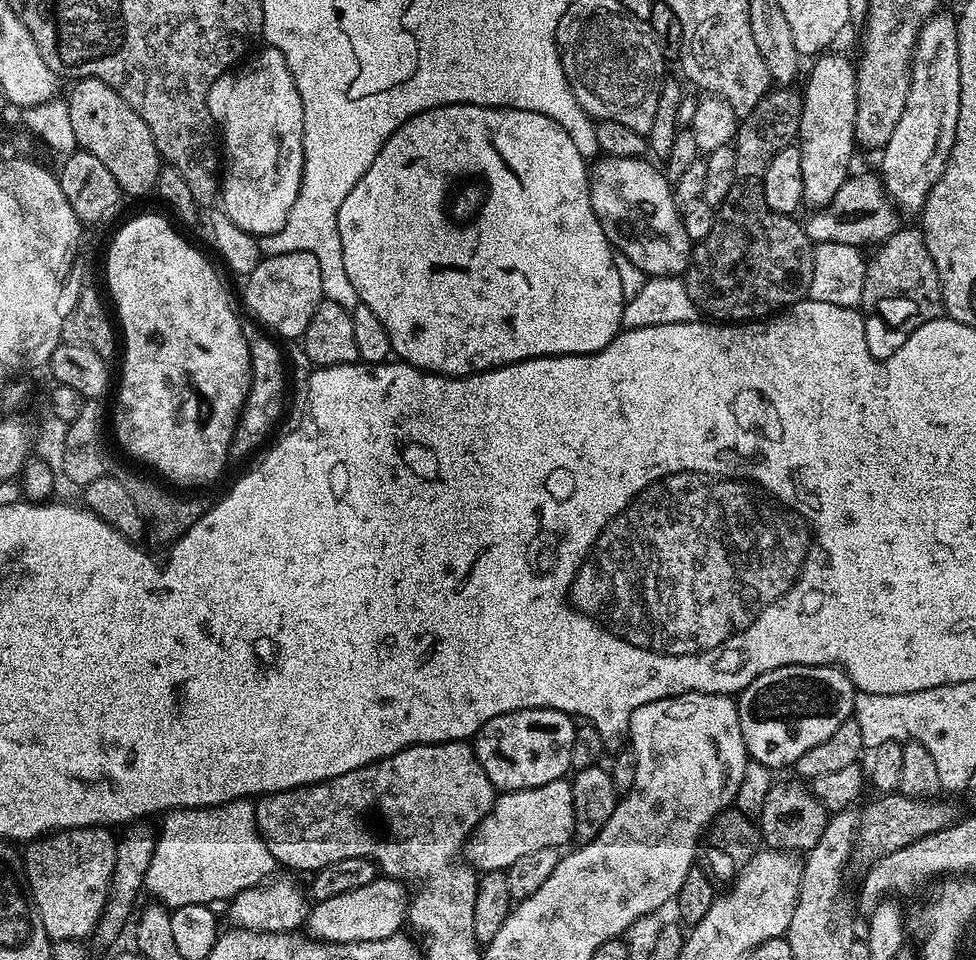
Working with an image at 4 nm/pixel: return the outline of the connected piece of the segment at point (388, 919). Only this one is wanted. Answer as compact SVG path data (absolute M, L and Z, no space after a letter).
M387 878L371 880L366 886L358 886L358 890L315 901L306 921L307 935L313 940L322 940L325 944L385 940L397 935L405 927L409 899L409 889L400 881Z

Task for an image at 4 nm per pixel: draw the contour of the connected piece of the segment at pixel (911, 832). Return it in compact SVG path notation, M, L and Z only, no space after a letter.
M899 790L891 794L880 794L859 813L860 830L856 833L858 856L867 862L881 860L886 854L902 846L910 846L922 837L940 832L954 823L956 812L943 798L920 799L906 797Z

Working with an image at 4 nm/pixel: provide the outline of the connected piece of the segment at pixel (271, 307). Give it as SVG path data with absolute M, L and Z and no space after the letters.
M280 252L277 256L264 256L243 284L244 304L253 312L249 313L277 337L303 337L306 326L310 326L310 318L314 318L314 310L318 310L324 299L322 270L318 258L309 252Z

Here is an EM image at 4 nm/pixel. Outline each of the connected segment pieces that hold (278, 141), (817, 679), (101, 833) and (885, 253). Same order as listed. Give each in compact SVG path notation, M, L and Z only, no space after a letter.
M264 46L257 56L251 56L239 66L233 66L223 72L210 85L208 109L212 115L212 123L218 129L218 140L222 145L219 203L230 222L234 222L234 226L242 226L242 230L259 238L272 236L280 232L282 226L286 226L286 218L290 218L290 206L294 206L294 198L298 198L304 169L304 115L298 86L294 86L294 78L286 66L286 58L282 58L278 49Z
M791 664L754 678L754 682L750 682L750 686L746 686L739 693L736 705L740 715L742 738L748 748L749 757L771 770L784 768L787 764L788 767L795 765L796 760L806 754L806 750L818 746L818 742L826 742L826 738L830 738L830 734L834 734L834 730L838 730L842 722L853 719L857 691L856 685L843 668L831 664Z
M104 826L73 828L67 832L49 834L39 840L33 840L25 847L28 849L23 849L22 863L26 887L49 940L53 942L57 940L83 941L95 933L96 923L104 913L104 907L108 901L108 887L112 884L116 861L117 837L111 836L108 832L111 831Z
M901 226L873 252L876 253L870 256L866 270L865 309L877 312L890 327L903 330L917 328L945 315L938 270L934 266L934 258L930 258L926 238L919 227Z

